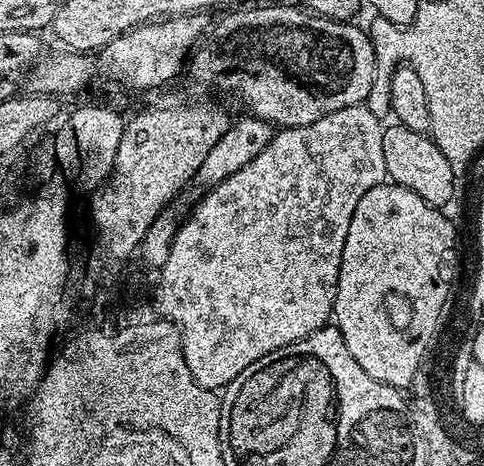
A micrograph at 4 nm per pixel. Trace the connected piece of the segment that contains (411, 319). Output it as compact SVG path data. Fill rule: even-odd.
M382 184L371 188L359 200L355 216L351 216L351 228L347 228L333 318L347 344L347 352L359 360L359 368L388 386L411 386L418 368L425 362L425 341L432 339L431 331L438 325L441 298L445 298L445 278L455 278L454 271L445 266L445 257L452 252L457 234L441 214L444 213L427 204L423 196L415 196L415 192L396 184Z

